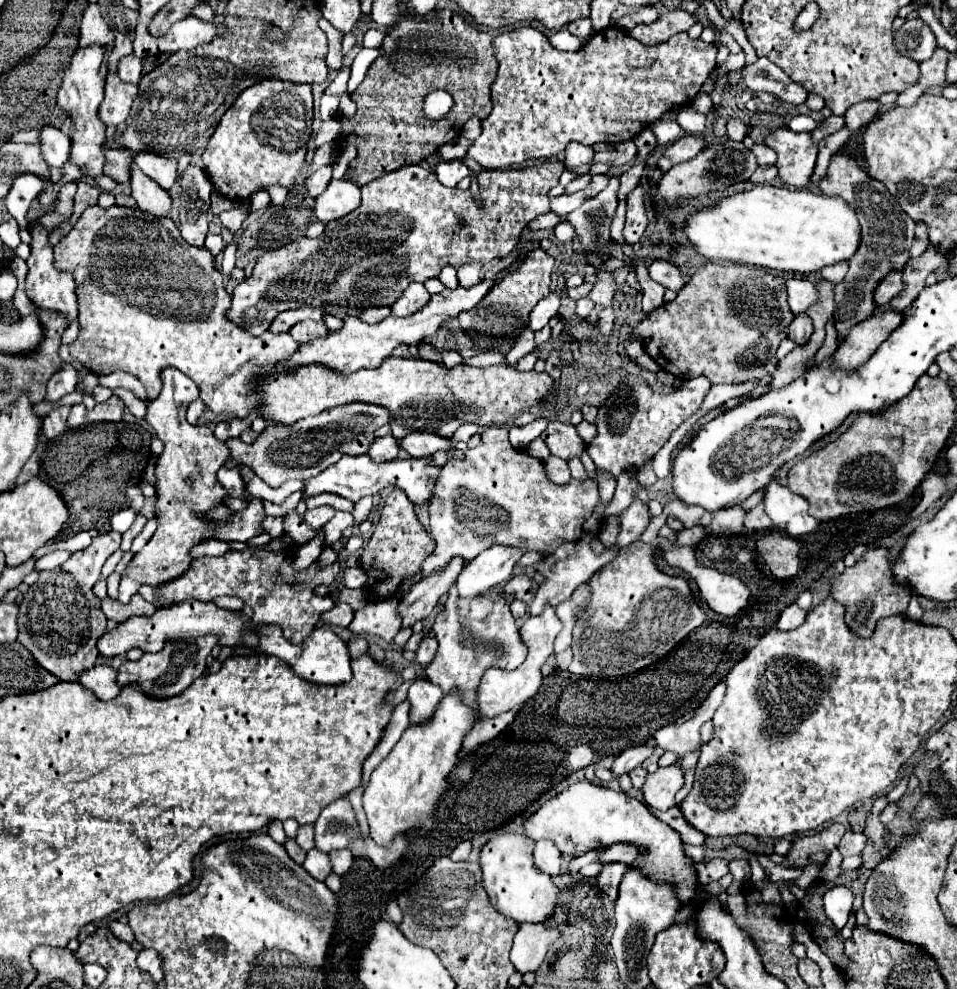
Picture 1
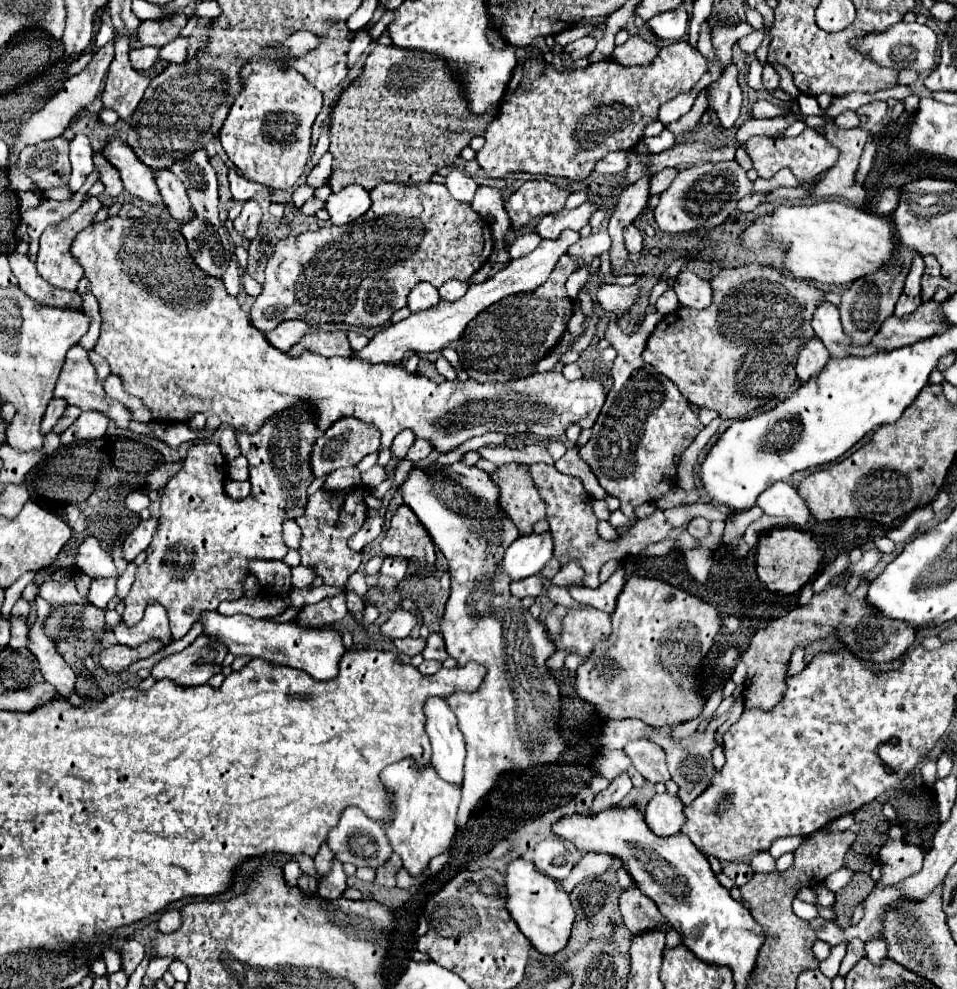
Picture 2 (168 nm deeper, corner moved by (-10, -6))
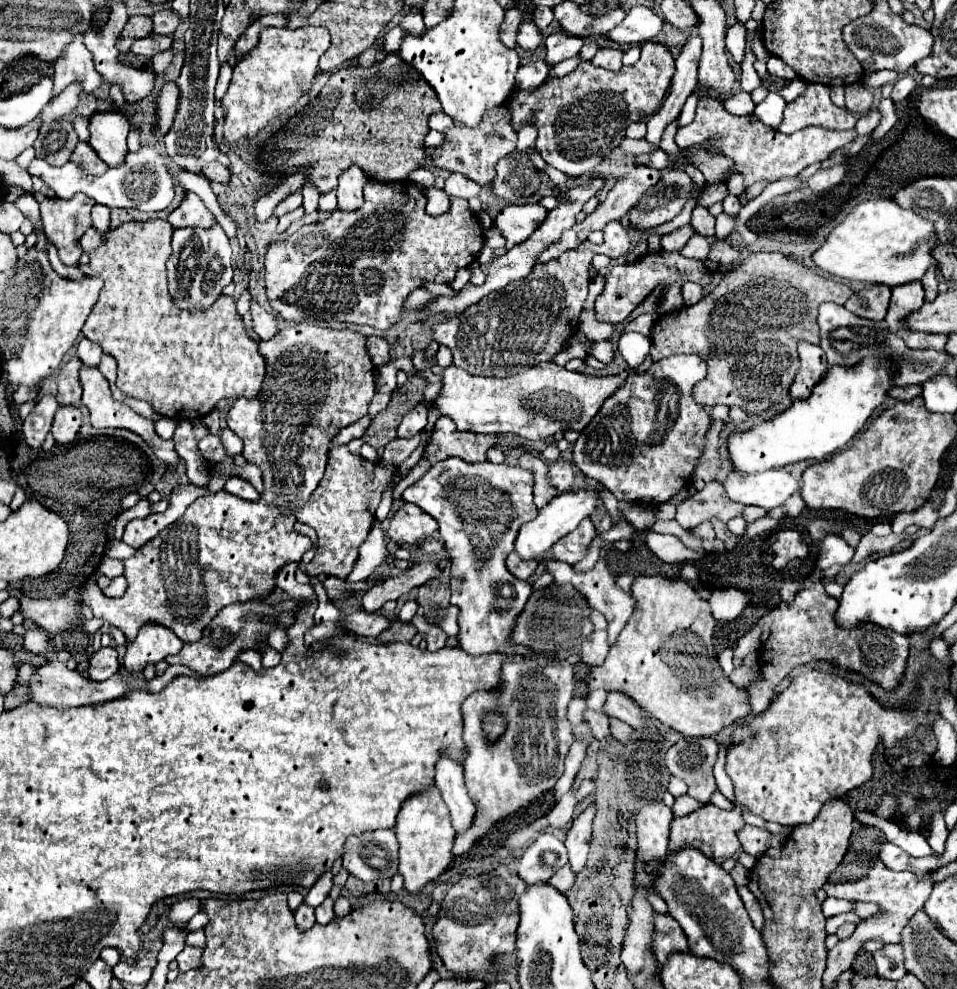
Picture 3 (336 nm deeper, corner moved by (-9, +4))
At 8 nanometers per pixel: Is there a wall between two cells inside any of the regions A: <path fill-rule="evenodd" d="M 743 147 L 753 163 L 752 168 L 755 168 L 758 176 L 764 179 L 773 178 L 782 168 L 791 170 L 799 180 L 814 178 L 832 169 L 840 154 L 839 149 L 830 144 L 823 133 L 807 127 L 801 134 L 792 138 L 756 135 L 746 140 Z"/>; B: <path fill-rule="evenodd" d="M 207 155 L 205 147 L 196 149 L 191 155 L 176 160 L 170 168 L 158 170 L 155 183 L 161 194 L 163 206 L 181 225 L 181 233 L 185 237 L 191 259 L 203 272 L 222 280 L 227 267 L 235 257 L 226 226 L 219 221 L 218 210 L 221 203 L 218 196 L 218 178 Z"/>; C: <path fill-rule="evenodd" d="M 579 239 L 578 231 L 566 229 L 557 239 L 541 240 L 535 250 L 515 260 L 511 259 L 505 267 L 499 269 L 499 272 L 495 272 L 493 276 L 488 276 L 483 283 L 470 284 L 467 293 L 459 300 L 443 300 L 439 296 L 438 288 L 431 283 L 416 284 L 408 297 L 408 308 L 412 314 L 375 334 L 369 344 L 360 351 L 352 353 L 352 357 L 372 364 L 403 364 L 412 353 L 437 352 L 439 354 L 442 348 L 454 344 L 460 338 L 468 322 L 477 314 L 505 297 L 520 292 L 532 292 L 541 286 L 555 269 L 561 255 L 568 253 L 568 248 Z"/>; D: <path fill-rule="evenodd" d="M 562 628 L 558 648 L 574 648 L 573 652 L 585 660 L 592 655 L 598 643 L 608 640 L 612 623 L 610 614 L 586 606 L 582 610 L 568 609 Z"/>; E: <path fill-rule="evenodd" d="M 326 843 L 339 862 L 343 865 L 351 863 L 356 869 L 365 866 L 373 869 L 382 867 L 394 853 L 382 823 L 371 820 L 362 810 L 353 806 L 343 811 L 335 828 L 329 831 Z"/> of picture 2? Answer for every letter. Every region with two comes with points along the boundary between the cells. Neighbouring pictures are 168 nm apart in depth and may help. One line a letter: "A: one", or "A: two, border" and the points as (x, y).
A: one
B: two, border (167, 169), (182, 183), (194, 210), (194, 216), (181, 225)
C: two, border (442, 299), (431, 307), (412, 313)
D: one
E: one

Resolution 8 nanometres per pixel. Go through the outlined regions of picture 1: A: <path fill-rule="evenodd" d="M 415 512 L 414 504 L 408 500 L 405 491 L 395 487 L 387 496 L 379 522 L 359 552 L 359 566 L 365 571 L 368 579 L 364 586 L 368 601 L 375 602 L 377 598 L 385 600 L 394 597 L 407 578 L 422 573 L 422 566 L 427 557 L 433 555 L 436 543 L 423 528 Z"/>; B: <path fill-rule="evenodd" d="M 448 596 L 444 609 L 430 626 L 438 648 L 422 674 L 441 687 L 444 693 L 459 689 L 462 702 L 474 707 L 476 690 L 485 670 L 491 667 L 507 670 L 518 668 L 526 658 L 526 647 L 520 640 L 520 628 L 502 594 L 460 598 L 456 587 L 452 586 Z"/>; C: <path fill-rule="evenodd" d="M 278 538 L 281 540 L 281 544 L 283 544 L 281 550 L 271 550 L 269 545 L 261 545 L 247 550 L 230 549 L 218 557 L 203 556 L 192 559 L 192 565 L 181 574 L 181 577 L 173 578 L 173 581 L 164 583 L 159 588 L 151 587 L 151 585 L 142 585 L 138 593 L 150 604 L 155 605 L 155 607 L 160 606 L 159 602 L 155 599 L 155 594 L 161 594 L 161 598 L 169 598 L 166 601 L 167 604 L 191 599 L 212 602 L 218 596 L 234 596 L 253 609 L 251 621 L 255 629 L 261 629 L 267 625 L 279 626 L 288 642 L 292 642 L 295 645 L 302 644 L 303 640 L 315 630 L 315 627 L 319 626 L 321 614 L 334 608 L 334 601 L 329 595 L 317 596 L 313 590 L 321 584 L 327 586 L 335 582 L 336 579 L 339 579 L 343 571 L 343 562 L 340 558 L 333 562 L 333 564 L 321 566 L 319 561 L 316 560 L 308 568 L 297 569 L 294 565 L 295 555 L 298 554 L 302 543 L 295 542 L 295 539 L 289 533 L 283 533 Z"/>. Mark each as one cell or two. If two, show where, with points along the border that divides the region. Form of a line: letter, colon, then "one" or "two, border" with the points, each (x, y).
A: one
B: one
C: one

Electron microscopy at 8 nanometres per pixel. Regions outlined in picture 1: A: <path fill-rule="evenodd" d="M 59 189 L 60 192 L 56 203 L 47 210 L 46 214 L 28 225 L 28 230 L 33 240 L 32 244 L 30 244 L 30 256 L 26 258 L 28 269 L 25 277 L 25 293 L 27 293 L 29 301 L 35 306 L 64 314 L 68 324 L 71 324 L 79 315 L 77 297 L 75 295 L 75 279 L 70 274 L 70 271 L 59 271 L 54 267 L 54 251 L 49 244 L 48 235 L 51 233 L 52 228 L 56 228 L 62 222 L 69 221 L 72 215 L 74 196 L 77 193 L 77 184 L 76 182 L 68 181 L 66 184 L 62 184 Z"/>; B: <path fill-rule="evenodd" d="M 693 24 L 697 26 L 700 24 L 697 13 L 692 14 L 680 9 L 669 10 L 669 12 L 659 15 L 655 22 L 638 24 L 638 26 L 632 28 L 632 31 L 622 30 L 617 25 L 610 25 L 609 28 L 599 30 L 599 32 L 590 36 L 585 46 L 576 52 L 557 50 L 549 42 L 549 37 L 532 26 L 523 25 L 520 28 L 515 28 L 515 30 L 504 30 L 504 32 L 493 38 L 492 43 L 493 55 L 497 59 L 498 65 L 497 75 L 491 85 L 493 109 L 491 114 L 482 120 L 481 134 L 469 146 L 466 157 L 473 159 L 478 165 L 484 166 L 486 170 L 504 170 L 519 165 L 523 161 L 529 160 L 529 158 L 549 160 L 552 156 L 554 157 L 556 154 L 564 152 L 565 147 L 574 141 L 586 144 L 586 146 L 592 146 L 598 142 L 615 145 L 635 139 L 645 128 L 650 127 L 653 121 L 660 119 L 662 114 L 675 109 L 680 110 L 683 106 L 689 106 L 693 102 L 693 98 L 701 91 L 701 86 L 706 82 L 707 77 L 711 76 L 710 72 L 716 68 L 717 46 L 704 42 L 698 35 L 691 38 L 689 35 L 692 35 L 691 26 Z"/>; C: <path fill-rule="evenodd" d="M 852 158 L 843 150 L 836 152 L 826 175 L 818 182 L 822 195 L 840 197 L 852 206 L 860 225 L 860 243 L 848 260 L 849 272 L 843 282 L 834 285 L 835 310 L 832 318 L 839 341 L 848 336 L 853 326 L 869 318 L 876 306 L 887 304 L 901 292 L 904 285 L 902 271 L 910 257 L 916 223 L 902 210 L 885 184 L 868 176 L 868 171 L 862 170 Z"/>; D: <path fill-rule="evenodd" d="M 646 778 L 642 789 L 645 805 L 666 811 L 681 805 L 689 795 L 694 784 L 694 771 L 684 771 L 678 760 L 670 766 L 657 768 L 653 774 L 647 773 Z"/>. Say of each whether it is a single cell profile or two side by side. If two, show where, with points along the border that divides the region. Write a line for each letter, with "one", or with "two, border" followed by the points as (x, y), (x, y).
A: one
B: two, border (627, 32), (647, 45), (665, 41), (681, 31), (690, 32)
C: two, border (901, 271), (892, 269), (876, 285), (872, 292), (872, 299), (876, 305)
D: two, border (684, 771), (683, 783), (674, 794), (676, 804)

